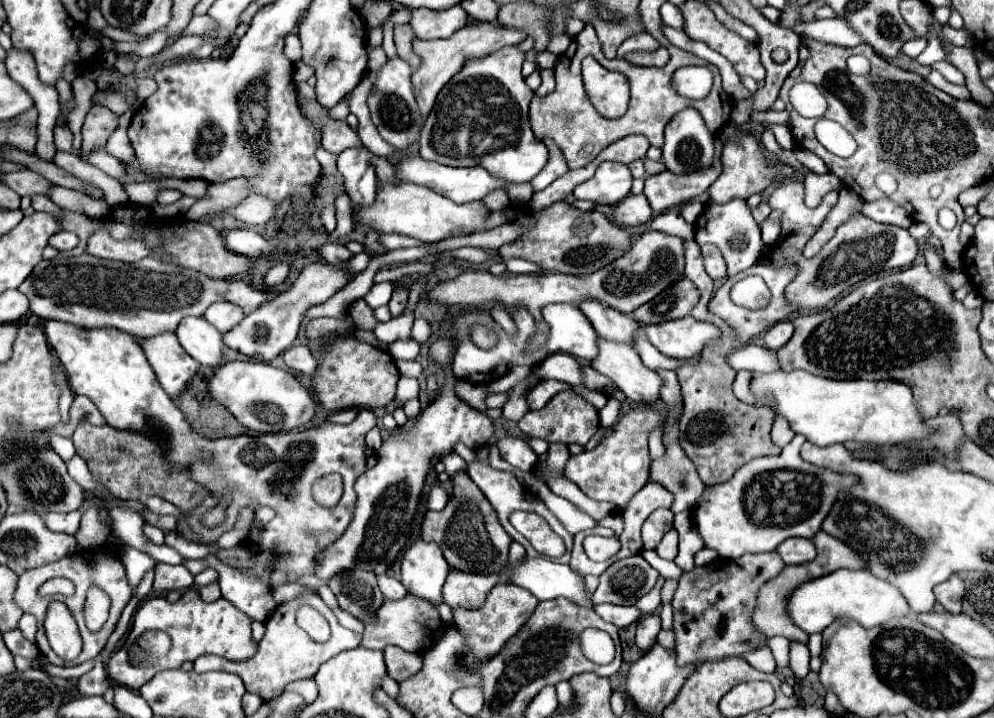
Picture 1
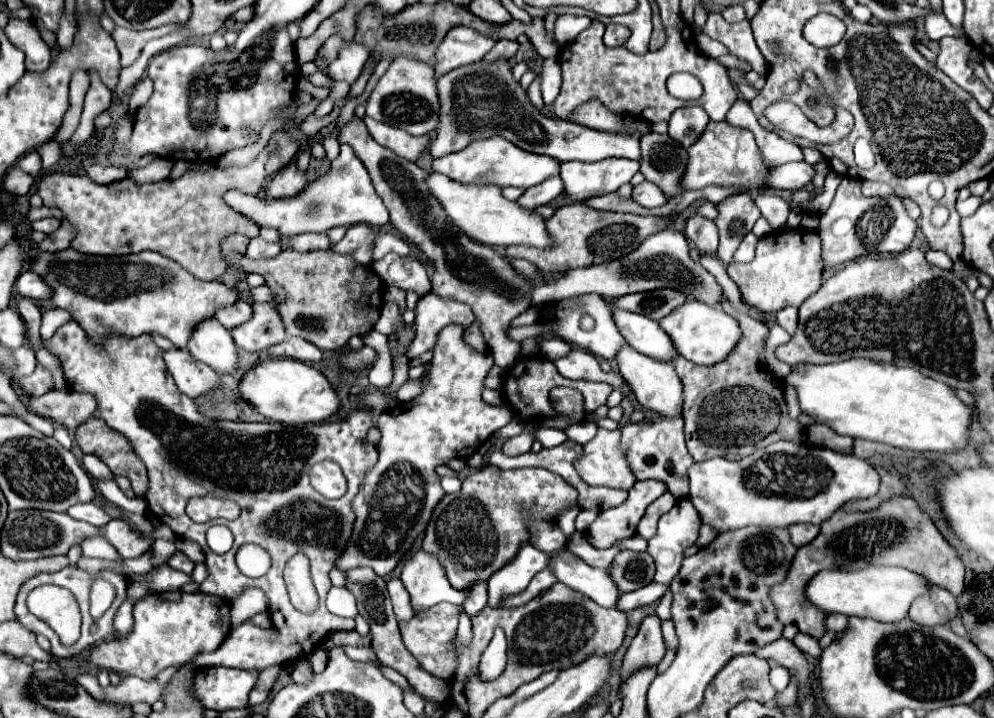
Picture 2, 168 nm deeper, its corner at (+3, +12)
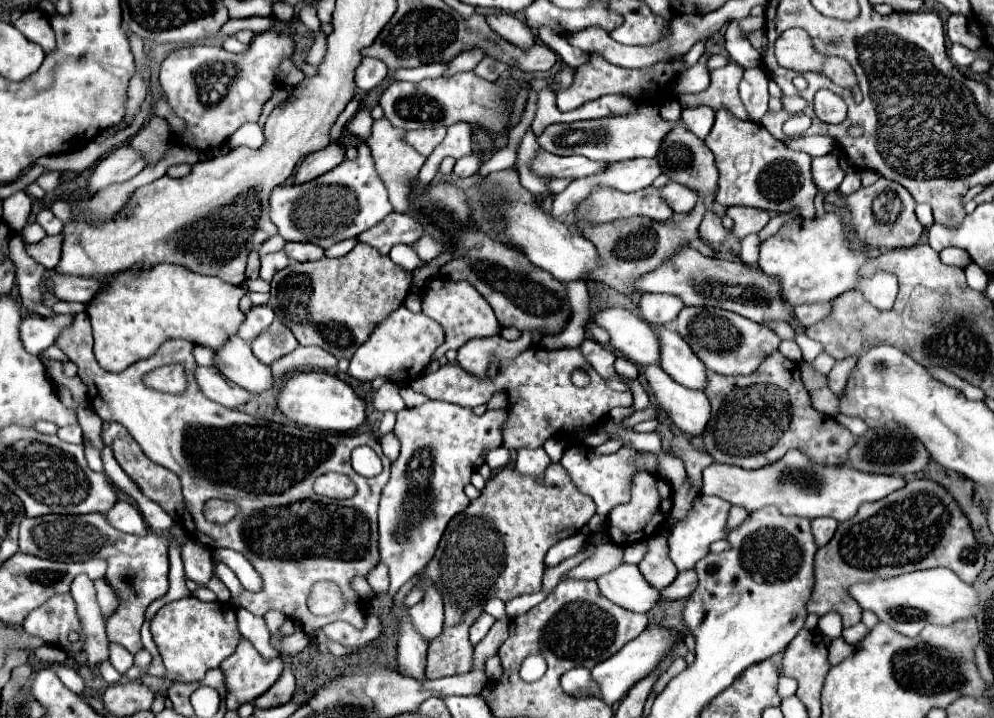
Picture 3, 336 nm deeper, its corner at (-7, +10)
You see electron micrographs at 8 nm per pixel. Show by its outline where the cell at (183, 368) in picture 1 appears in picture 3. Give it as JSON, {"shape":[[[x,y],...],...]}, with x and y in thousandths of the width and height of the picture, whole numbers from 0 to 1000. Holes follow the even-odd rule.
{"shape":[[[197,510],[195,526],[207,554],[211,554],[227,568],[237,568],[254,554],[252,546],[247,546],[239,535],[233,535],[231,529],[221,524],[219,515],[213,510]]]}

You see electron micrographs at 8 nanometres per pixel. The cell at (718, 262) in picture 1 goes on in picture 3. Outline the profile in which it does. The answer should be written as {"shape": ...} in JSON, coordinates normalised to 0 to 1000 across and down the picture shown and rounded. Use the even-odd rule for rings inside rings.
{"shape":[[[710,295],[710,298],[708,298],[708,306],[706,306],[706,312],[704,312],[702,326],[704,326],[704,334],[706,334],[706,337],[720,343],[720,340],[726,340],[726,337],[730,334],[732,320],[726,315],[724,301],[720,301],[720,298],[716,298],[716,295]]]}

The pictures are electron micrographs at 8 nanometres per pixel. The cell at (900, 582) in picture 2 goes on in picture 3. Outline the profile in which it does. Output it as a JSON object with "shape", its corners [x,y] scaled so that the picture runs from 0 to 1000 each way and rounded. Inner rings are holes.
{"shape":[[[938,791],[913,797],[897,805],[881,805],[853,819],[853,827],[865,841],[867,850],[879,852],[887,866],[893,866],[909,886],[924,886],[932,869],[958,869],[976,861],[984,850],[984,827],[978,816],[962,805],[954,791]]]}

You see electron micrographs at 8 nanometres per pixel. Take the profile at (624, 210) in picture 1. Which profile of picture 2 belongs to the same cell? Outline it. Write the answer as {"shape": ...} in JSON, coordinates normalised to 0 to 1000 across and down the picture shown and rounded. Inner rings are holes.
{"shape":[[[648,251],[644,259],[640,259],[636,273],[648,290],[662,290],[662,287],[668,287],[672,281],[668,267],[658,253],[652,253],[652,251]]]}

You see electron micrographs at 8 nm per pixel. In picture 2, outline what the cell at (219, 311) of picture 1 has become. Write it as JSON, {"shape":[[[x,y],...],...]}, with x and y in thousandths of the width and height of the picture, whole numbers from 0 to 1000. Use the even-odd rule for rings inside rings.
{"shape":[[[237,418],[237,423],[219,432],[219,435],[217,435],[217,446],[219,446],[225,457],[233,460],[233,457],[237,457],[239,451],[245,451],[247,446],[252,446],[252,437],[254,437],[254,423],[249,423],[249,421],[245,421],[245,418]]]}

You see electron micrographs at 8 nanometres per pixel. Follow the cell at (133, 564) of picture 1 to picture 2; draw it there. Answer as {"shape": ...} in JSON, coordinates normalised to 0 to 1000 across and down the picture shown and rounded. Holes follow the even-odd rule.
{"shape":[[[127,836],[127,838],[121,844],[121,850],[119,850],[117,861],[115,861],[115,875],[117,875],[119,886],[123,886],[123,889],[131,886],[131,880],[133,880],[133,875],[135,875],[133,841],[131,841],[131,836]]]}

